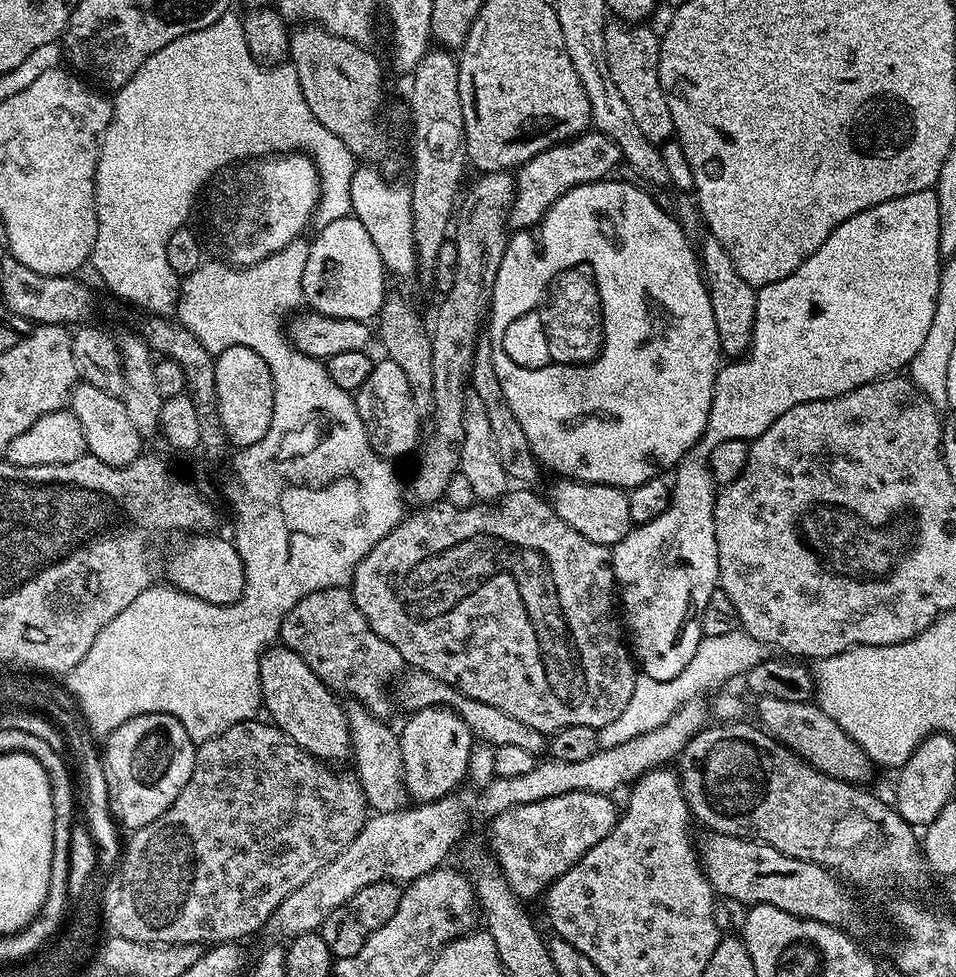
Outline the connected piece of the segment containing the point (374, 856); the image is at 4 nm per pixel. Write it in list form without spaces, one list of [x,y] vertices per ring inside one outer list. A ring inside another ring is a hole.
[[[700,698],[687,700],[665,724],[658,726],[658,730],[650,730],[638,738],[630,738],[630,742],[622,742],[613,748],[601,747],[590,758],[582,758],[582,762],[562,762],[561,760],[544,758],[536,763],[534,770],[530,770],[530,774],[518,774],[518,778],[496,776],[479,790],[472,790],[476,792],[466,792],[462,796],[460,796],[461,794],[449,794],[440,800],[429,800],[412,806],[416,808],[408,806],[399,812],[377,812],[369,815],[358,838],[354,838],[354,842],[350,842],[350,846],[346,846],[346,850],[342,850],[342,854],[338,854],[338,858],[334,858],[334,862],[330,862],[325,868],[318,870],[318,874],[314,874],[314,878],[310,878],[310,882],[302,882],[302,886],[298,886],[298,890],[294,890],[294,894],[290,894],[280,903],[278,910],[272,915],[270,928],[285,938],[317,931],[331,912],[338,910],[338,906],[342,906],[350,898],[354,898],[354,894],[358,894],[358,890],[362,890],[367,884],[383,880],[407,882],[416,880],[427,872],[433,872],[434,869],[441,867],[447,861],[444,859],[451,854],[452,847],[463,838],[464,827],[467,826],[471,816],[491,818],[511,808],[526,806],[530,802],[542,802],[546,798],[554,798],[558,794],[570,794],[571,792],[612,794],[615,793],[615,788],[620,788],[623,784],[625,786],[631,785],[652,768],[671,765],[679,757],[687,743],[705,727],[706,704],[703,704],[702,701],[703,699]]]

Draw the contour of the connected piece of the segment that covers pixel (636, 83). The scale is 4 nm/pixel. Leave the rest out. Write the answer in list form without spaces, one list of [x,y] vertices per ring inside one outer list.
[[[636,22],[615,23],[609,23],[604,30],[606,66],[610,66],[610,78],[618,90],[618,94],[622,94],[626,106],[630,106],[630,114],[634,114],[634,122],[638,122],[642,134],[646,134],[646,138],[650,138],[650,142],[657,146],[664,145],[673,139],[674,118],[670,114],[668,95],[662,90],[660,81],[660,36],[657,33],[652,33],[650,29],[644,28],[648,26],[641,26]]]

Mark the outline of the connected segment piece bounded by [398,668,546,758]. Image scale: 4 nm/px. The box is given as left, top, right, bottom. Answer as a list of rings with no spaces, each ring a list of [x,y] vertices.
[[[413,668],[400,673],[400,696],[398,692],[398,704],[405,708],[405,713],[411,714],[423,708],[451,708],[470,726],[473,737],[479,741],[491,744],[493,748],[498,746],[522,746],[530,755],[537,758],[543,757],[546,752],[545,733],[534,730],[534,726],[526,726],[526,722],[518,722],[518,718],[510,718],[498,706],[486,706],[486,702],[478,702],[466,694],[462,694],[454,686],[434,678],[434,674],[426,674],[422,670]]]

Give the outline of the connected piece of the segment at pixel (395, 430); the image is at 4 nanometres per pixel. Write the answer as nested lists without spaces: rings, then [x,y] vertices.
[[[387,358],[377,359],[370,370],[370,378],[354,393],[356,409],[364,423],[370,446],[385,460],[395,461],[396,456],[415,453],[422,440],[422,417],[414,406],[414,394],[410,394],[410,382],[398,362]]]

